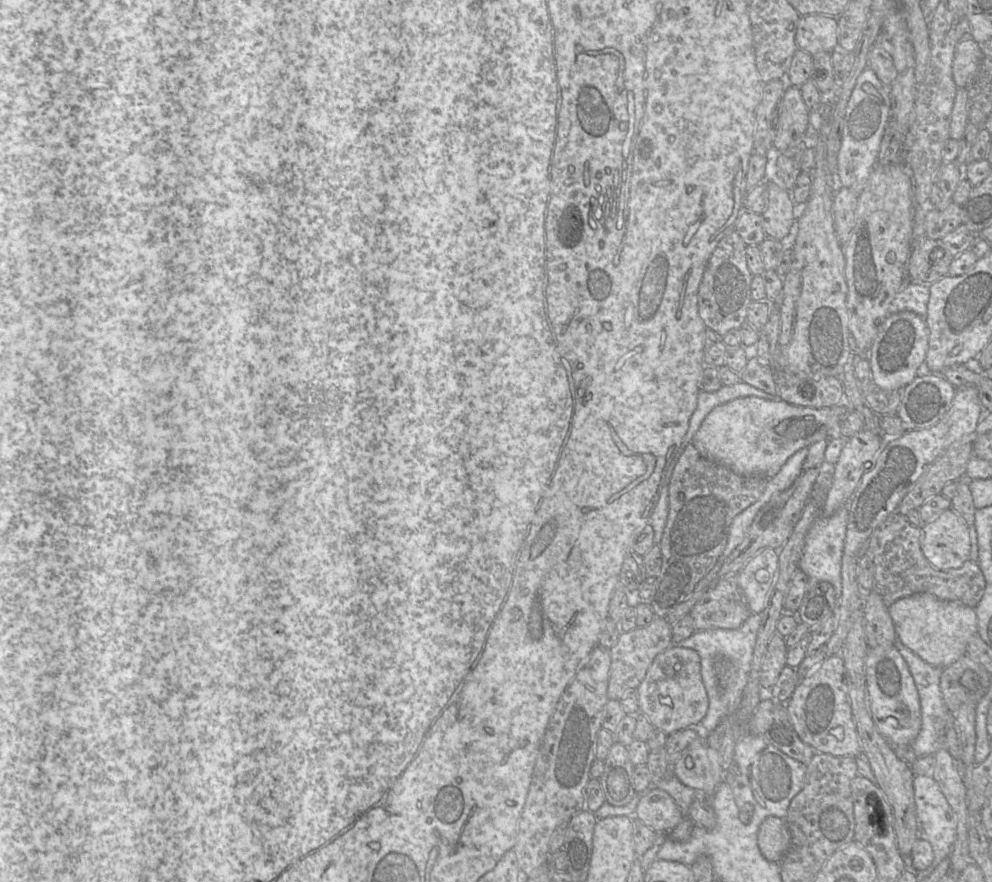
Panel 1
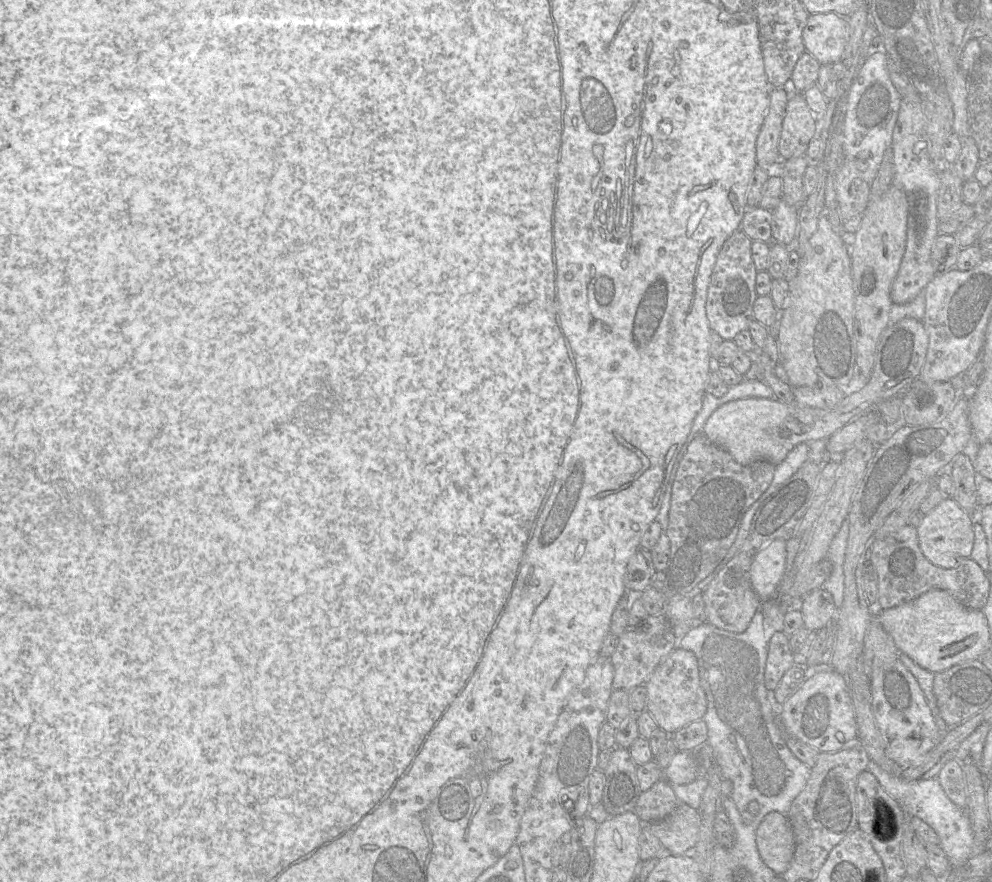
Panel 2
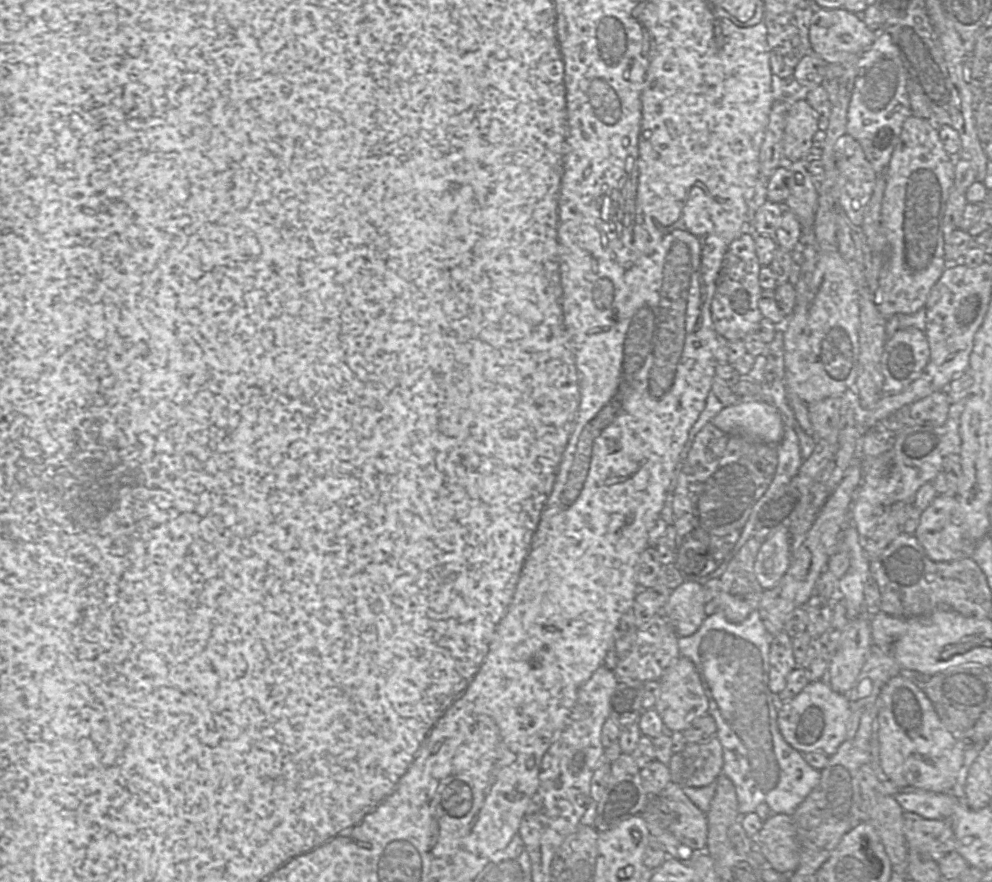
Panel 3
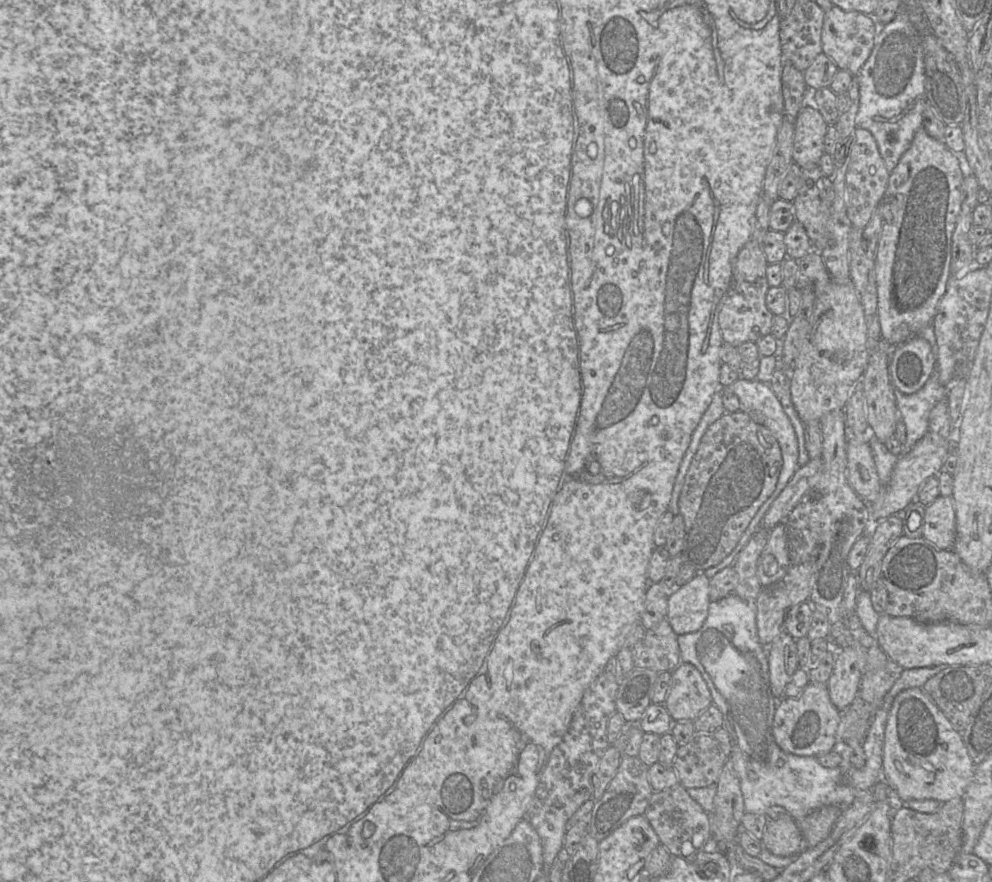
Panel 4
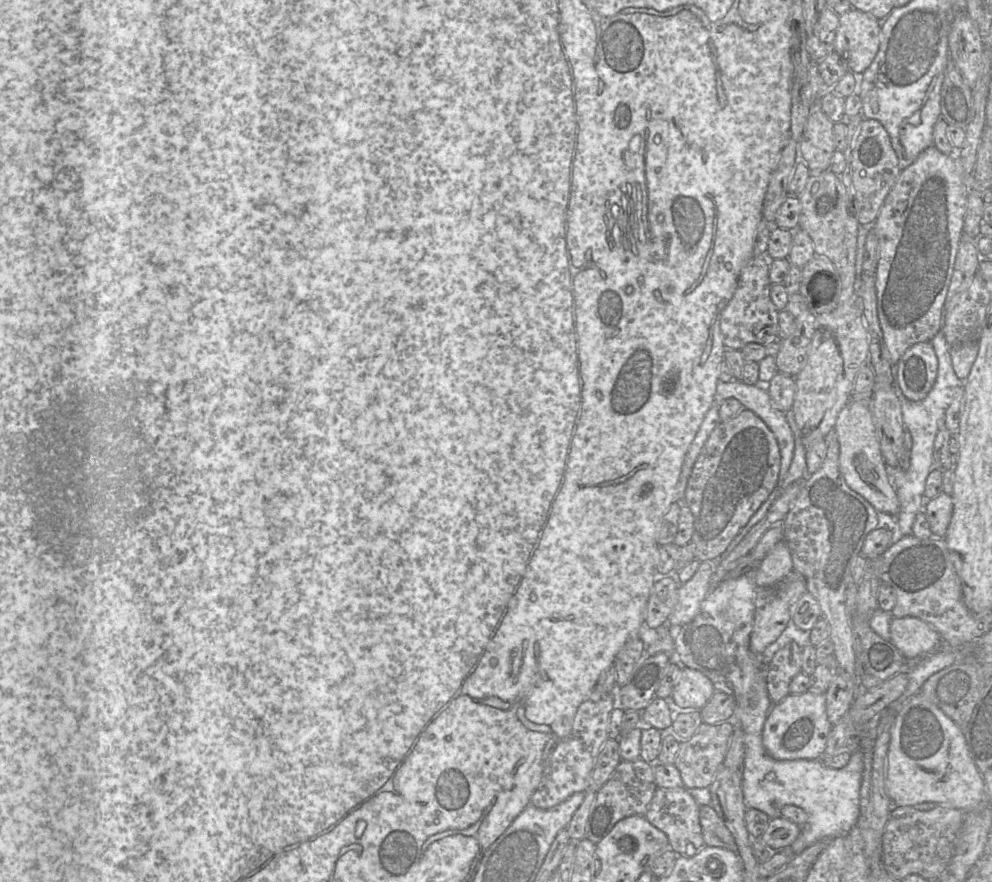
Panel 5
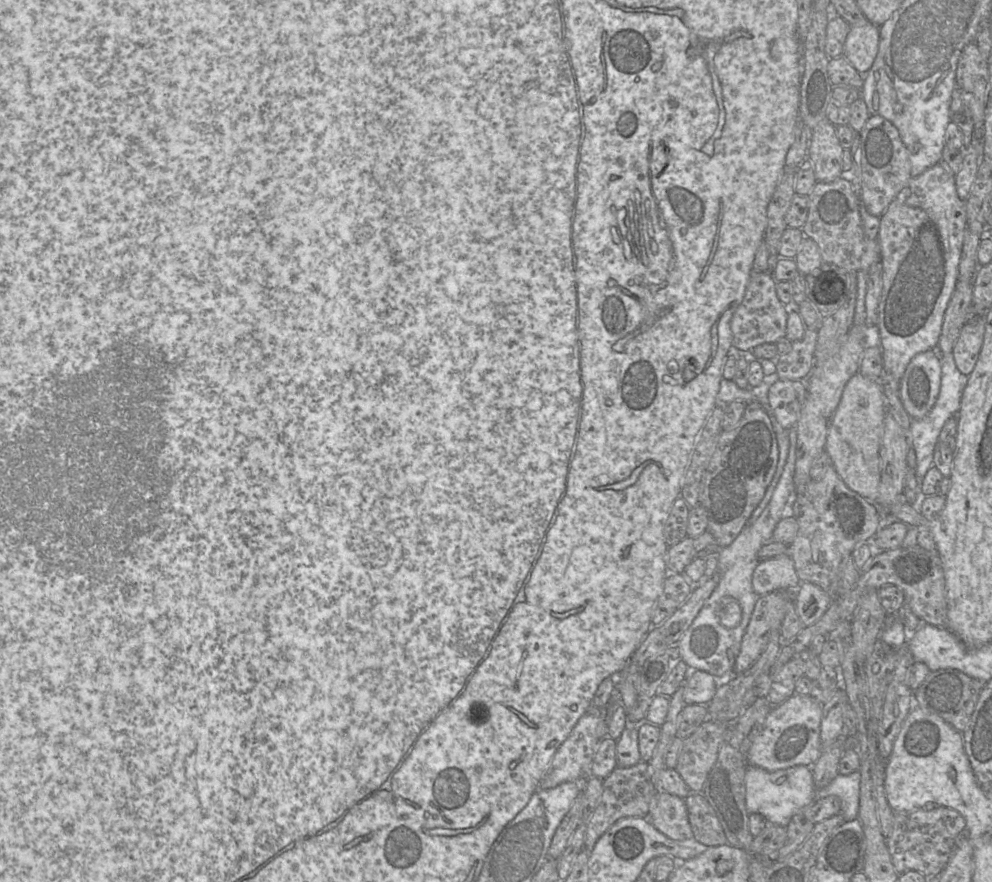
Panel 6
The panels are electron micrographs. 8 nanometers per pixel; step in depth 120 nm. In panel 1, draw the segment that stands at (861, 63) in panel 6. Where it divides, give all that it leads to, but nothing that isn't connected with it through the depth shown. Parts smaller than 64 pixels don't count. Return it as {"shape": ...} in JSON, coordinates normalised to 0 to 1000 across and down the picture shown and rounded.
{"shape":[[[829,16],[808,18],[802,37],[805,56],[817,62],[839,60],[846,52],[845,19]]]}

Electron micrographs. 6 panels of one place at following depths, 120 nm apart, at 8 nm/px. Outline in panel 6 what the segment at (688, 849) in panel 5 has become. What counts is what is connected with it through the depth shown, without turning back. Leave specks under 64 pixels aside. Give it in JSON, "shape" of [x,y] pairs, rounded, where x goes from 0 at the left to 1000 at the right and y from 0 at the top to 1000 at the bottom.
{"shape":[[[663,898],[657,909],[654,931],[668,947],[679,954],[700,951],[691,906]]]}

